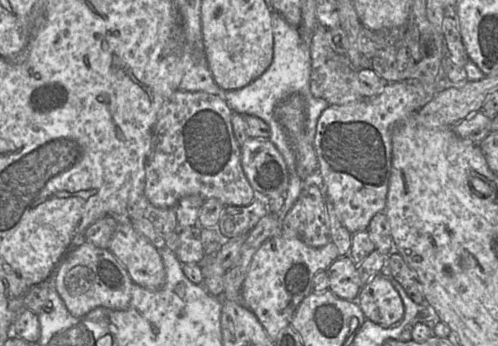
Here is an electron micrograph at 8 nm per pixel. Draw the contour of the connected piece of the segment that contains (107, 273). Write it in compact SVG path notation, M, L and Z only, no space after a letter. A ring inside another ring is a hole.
M82 243L70 251L52 278L52 283L68 311L76 317L84 316L96 308L126 310L133 285L127 270L114 254L91 243Z

